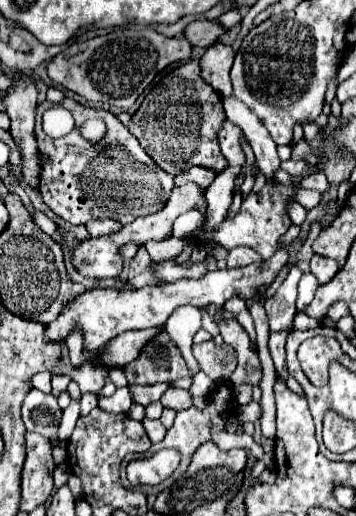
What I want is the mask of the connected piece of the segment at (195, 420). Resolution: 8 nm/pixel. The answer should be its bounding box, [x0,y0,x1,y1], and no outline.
[120,383,231,496]

